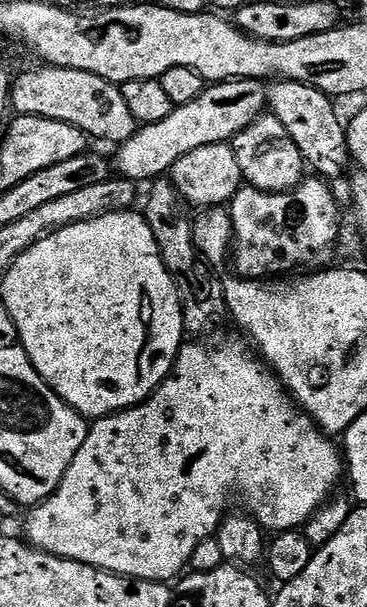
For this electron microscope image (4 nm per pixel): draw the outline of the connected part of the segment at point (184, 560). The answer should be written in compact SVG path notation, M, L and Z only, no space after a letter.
M237 339L222 340L219 344L183 343L170 377L143 404L137 404L135 408L125 408L123 412L115 412L112 416L95 419L89 425L84 438L84 446L80 446L60 486L47 500L29 509L30 517L26 520L27 537L25 536L25 539L41 552L47 552L65 560L75 560L81 564L99 568L102 572L112 572L115 576L128 576L131 580L170 582L170 579L173 581L183 575L196 546L200 546L200 542L211 539L217 533L223 518L231 511L230 503L234 499L238 499L243 504L239 505L253 516L258 525L267 533L293 532L306 525L314 517L315 512L337 493L334 491L337 490L338 483L341 480L343 483L343 453L339 445L337 448L330 441L333 439L298 407L294 397L286 391L286 387L274 375L270 365L262 359L261 355L245 339Z

